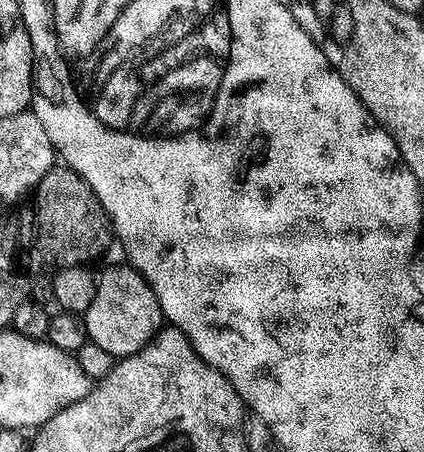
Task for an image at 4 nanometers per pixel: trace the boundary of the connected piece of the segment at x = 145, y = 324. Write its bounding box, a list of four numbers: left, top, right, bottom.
[82,263,166,358]

